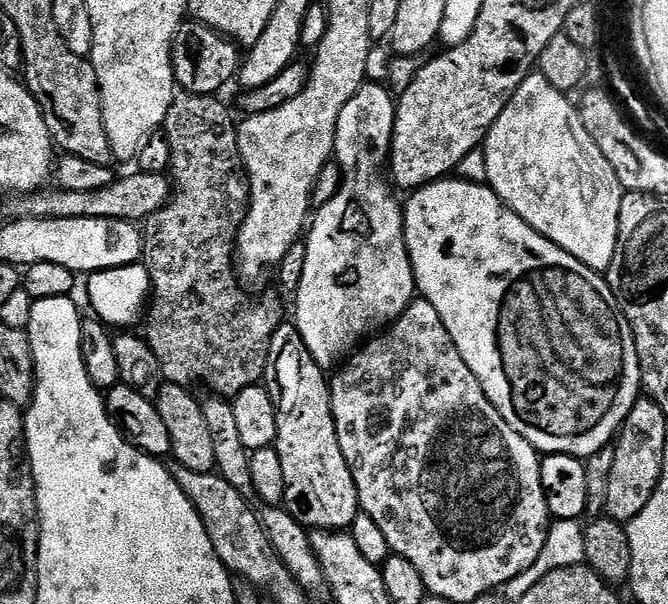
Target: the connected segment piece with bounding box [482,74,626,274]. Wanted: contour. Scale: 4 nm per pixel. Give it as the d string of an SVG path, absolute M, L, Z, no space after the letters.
M530 74L520 83L516 91L508 98L508 103L503 105L498 114L498 118L494 122L494 126L488 132L482 145L482 153L484 152L484 172L488 187L493 188L496 197L506 205L511 212L518 214L518 218L522 218L531 226L538 234L542 234L550 242L554 242L562 250L566 250L566 254L570 254L574 258L578 258L578 262L582 262L588 267L589 272L593 274L607 273L610 262L614 258L614 246L618 238L618 230L620 229L620 207L622 206L622 198L626 191L615 172L611 170L603 170L600 172L601 165L591 160L584 153L584 148L580 145L580 140L576 137L576 132L572 129L572 120L574 124L574 108L568 105L569 97L563 92L559 92L554 86L550 86L550 82L546 82L546 78L539 74Z

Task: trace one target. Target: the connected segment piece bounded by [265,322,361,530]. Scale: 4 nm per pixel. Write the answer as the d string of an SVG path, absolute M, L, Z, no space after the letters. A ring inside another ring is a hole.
M288 322L281 323L272 335L272 339L268 341L268 361L265 367L267 383L275 383L279 372L284 374L284 389L278 394L286 394L286 396L279 398L276 410L282 410L284 414L288 414L288 410L294 412L294 408L296 412L304 412L296 416L294 414L282 416L282 424L284 424L282 436L292 448L290 454L284 454L283 458L282 454L278 454L284 475L284 487L288 489L288 508L286 510L293 521L303 524L309 530L351 529L350 526L355 522L356 516L361 515L360 499L352 477L352 469L348 467L345 449L336 452L336 447L342 444L341 439L333 436L334 425L328 424L327 407L332 403L332 398L325 369L318 367L314 362L314 358L305 350L299 333ZM286 372L290 380L286 378Z

